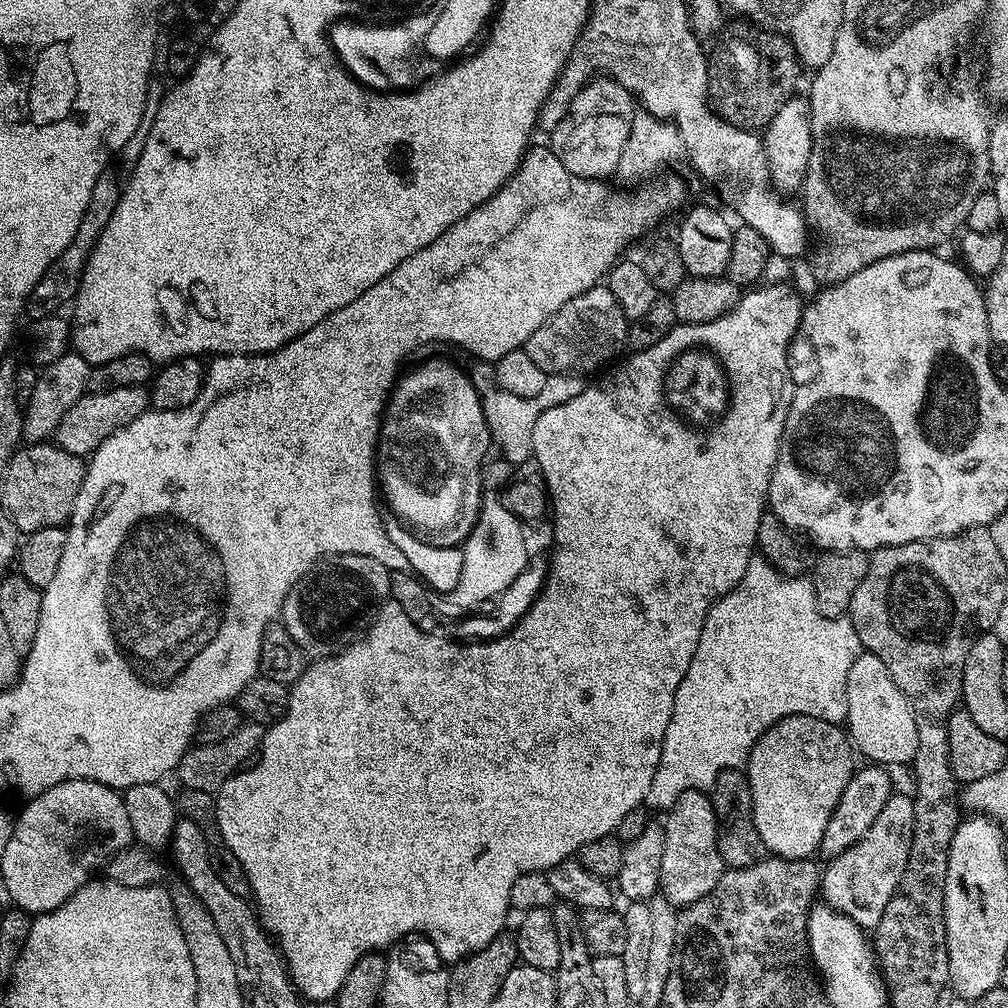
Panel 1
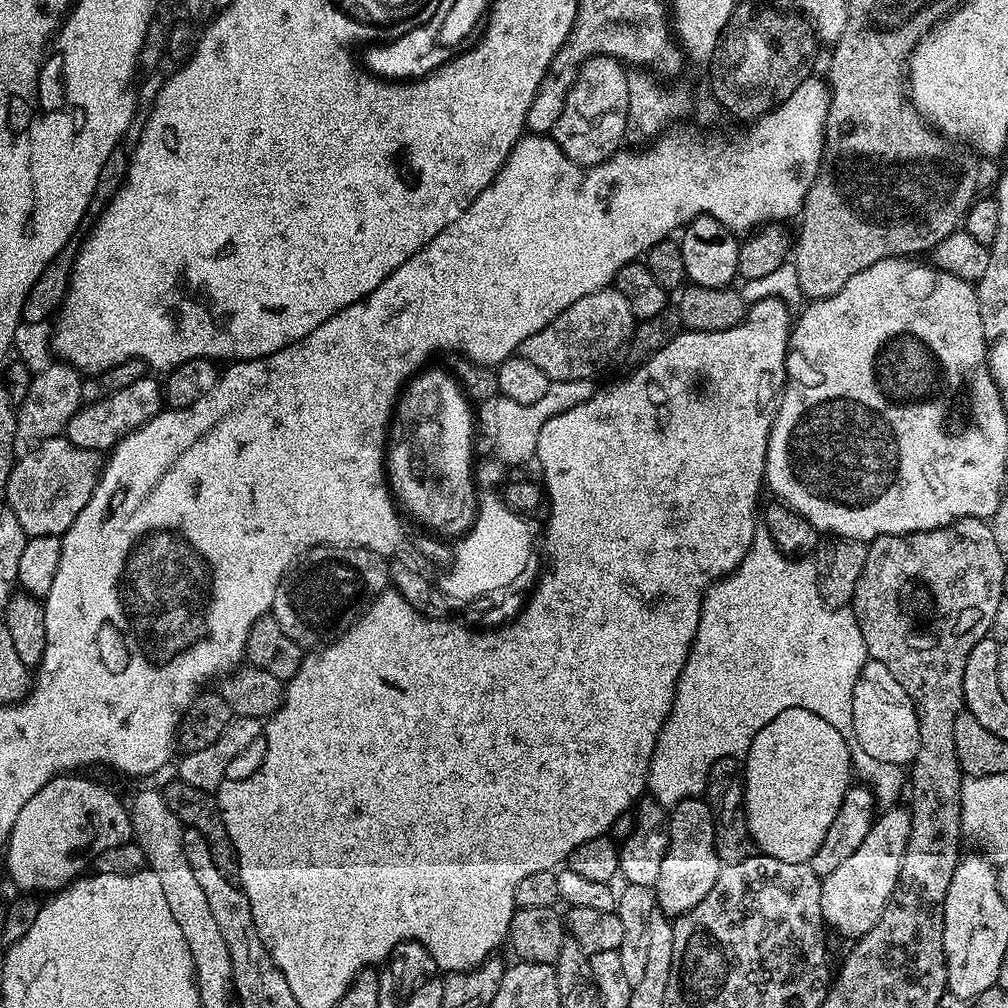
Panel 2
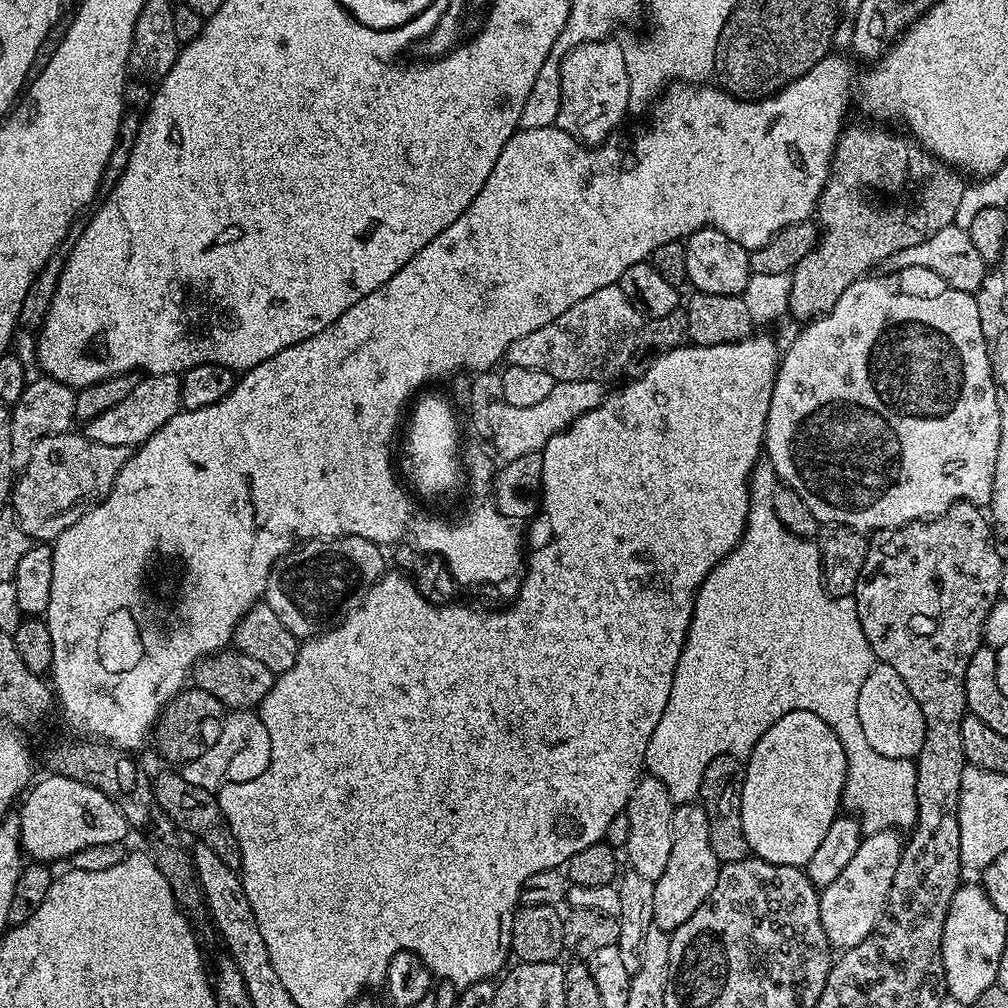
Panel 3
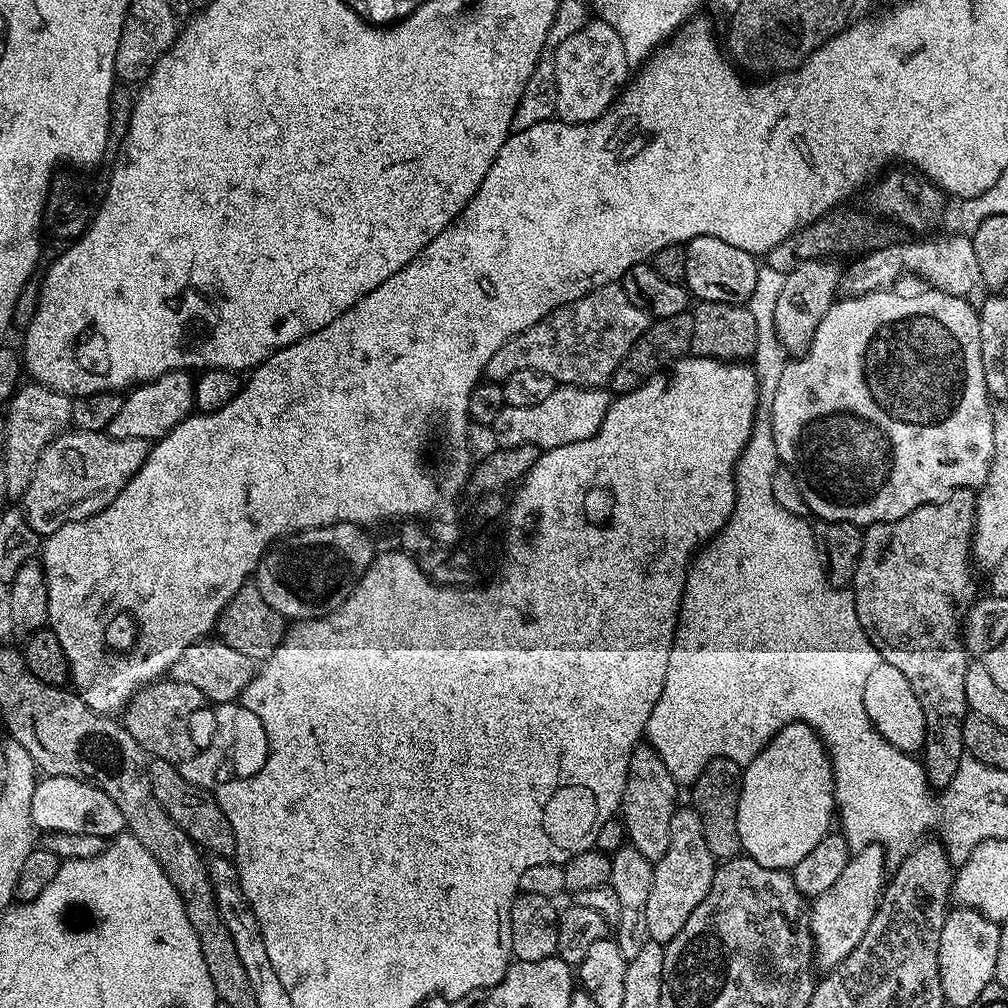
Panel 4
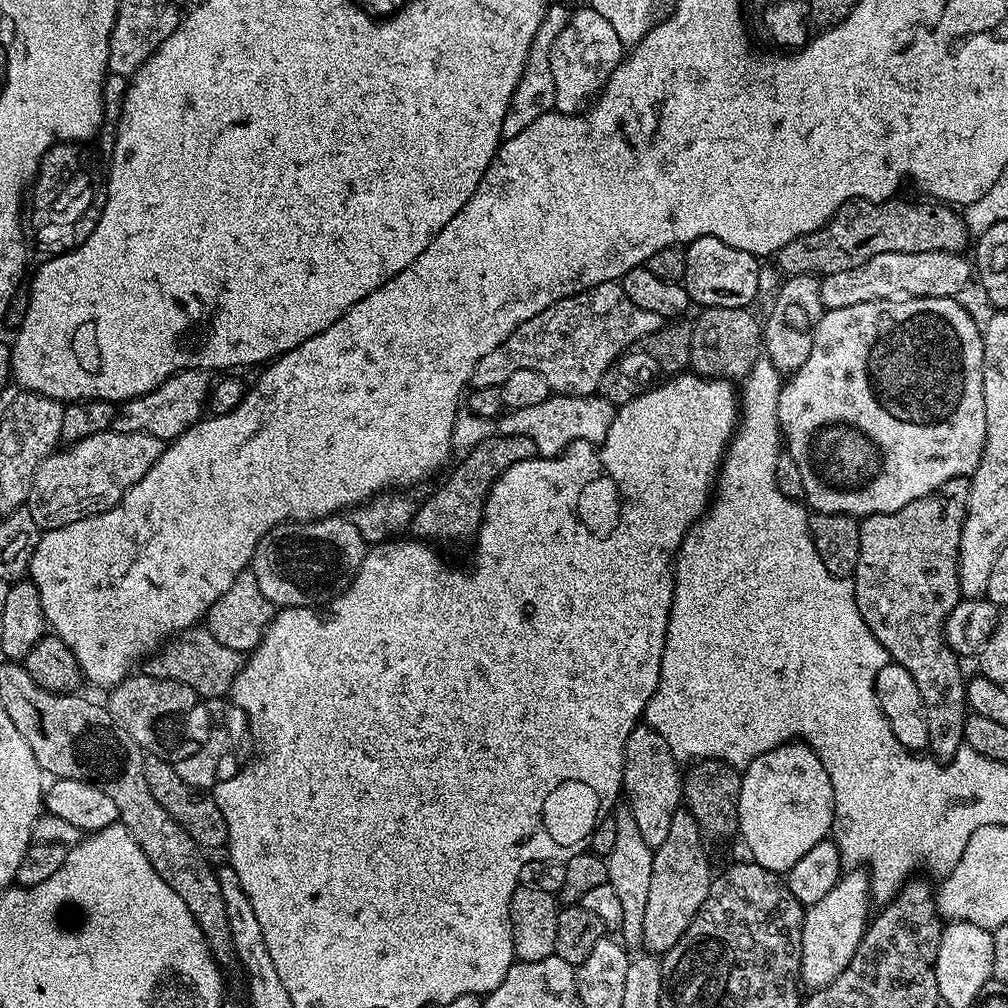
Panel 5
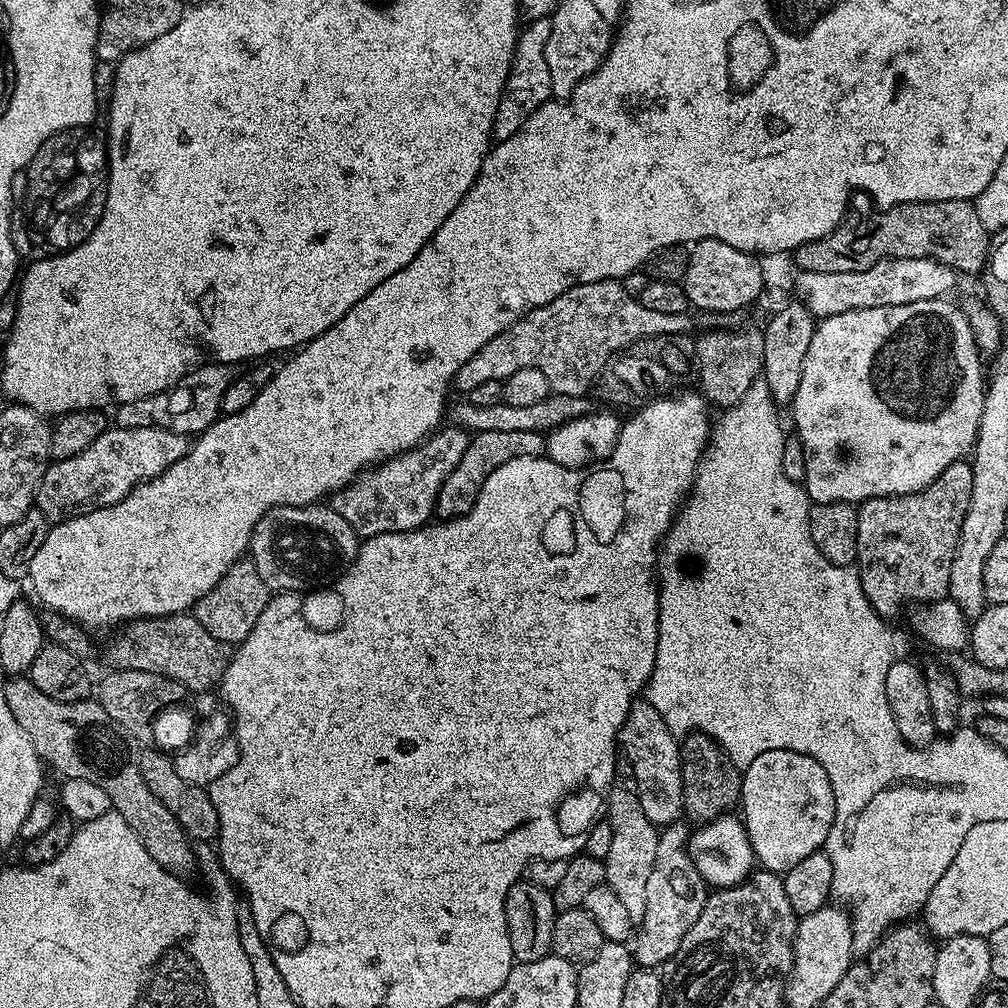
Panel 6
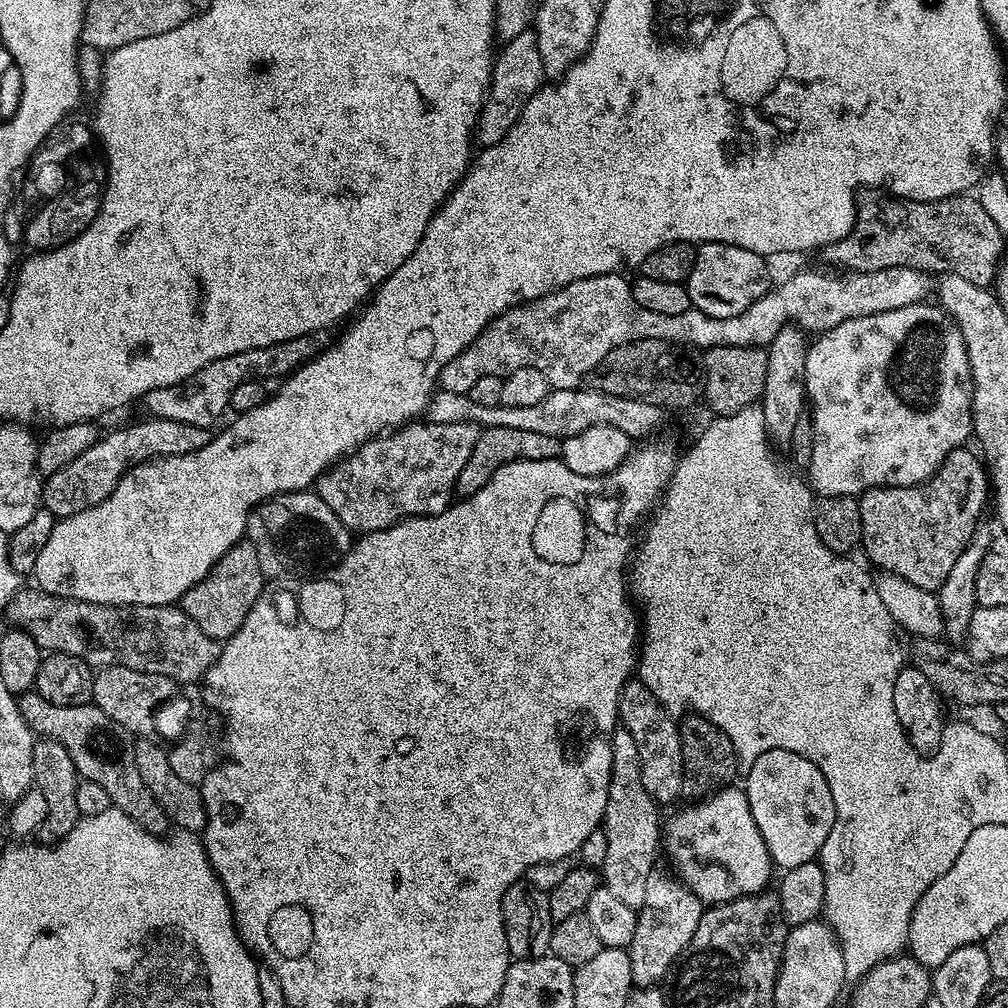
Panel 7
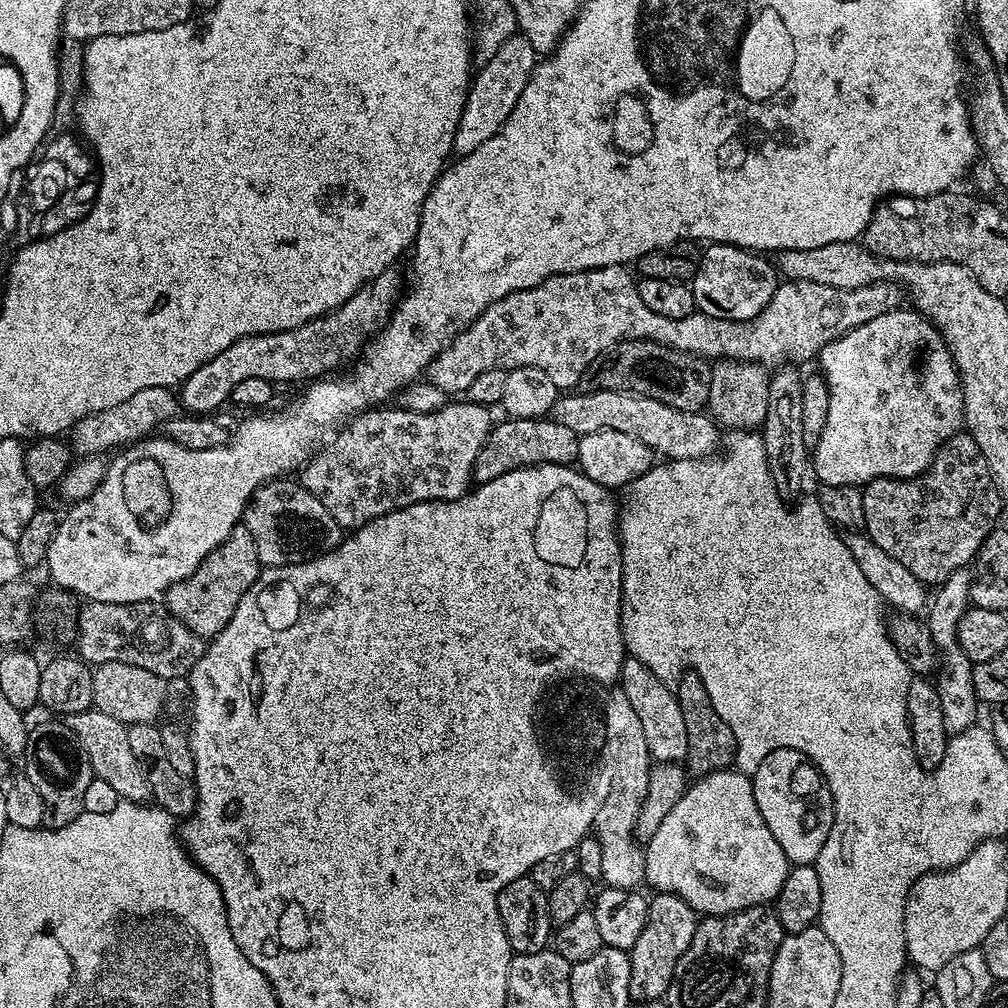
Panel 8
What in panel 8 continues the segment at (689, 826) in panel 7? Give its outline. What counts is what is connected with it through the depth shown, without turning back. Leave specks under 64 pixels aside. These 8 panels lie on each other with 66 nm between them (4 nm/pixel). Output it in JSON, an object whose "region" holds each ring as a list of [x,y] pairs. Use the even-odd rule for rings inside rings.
{"region":[[[735,767],[723,768],[717,772],[712,772],[709,776],[701,776],[693,779],[690,786],[685,787],[682,798],[678,798],[678,802],[674,802],[674,810],[670,810],[670,814],[666,814],[666,818],[662,818],[662,826],[658,826],[658,830],[654,830],[654,834],[647,837],[646,847],[644,848],[644,879],[650,885],[653,884],[653,889],[656,892],[673,892],[678,898],[682,898],[688,903],[697,914],[703,914],[704,916],[725,916],[731,912],[737,912],[738,910],[746,910],[747,908],[759,908],[761,906],[768,906],[776,899],[776,895],[782,890],[782,882],[786,882],[786,874],[788,873],[790,865],[786,854],[782,854],[782,846],[778,846],[778,838],[774,838],[774,834],[770,834],[770,826],[766,826],[766,818],[762,818],[762,810],[758,810],[758,802],[754,802],[754,786],[752,785],[752,778],[749,773],[737,770]]]}

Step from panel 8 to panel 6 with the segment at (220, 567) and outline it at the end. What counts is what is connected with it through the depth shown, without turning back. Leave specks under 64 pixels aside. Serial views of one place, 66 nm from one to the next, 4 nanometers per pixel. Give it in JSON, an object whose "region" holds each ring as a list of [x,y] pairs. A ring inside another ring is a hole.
{"region":[[[241,558],[234,566],[206,594],[196,603],[194,615],[202,626],[215,640],[219,640],[225,646],[239,646],[254,630],[254,622],[262,618],[262,610],[266,610],[270,599],[270,593],[266,582],[262,582],[262,577],[258,574],[258,566],[250,558]]]}

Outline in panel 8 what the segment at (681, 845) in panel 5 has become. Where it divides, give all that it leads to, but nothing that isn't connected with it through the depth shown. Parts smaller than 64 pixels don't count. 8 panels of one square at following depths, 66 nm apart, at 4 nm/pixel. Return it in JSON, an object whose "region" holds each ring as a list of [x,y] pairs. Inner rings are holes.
{"region":[[[656,892],[649,899],[646,926],[642,926],[642,934],[638,934],[638,942],[634,942],[630,950],[630,994],[633,1001],[647,1002],[667,997],[674,978],[674,966],[678,958],[686,954],[686,946],[690,946],[690,938],[694,938],[697,923],[697,912],[673,892]]]}

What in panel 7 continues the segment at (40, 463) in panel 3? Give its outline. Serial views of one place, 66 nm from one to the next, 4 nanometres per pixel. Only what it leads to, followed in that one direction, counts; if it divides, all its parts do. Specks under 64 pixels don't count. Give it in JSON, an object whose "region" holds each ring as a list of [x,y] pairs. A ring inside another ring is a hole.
{"region":[[[143,418],[129,428],[120,428],[117,432],[101,435],[70,466],[62,466],[54,475],[47,477],[42,484],[42,504],[53,516],[63,518],[82,514],[90,506],[98,506],[118,486],[128,469],[136,464],[153,458],[185,456],[188,452],[197,452],[206,446],[210,439],[209,429],[202,426],[186,426],[186,422],[170,422],[155,418]]]}

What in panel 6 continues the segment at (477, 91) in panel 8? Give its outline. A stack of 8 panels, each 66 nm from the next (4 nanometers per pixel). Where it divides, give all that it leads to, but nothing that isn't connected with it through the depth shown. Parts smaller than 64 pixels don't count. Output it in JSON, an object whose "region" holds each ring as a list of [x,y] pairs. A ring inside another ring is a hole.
{"region":[[[545,18],[534,20],[523,25],[516,38],[516,53],[512,59],[512,69],[508,80],[504,83],[504,93],[500,96],[498,110],[494,114],[492,139],[499,142],[510,138],[547,100],[553,99],[550,86],[550,70],[546,66],[546,42],[552,33],[552,21]]]}

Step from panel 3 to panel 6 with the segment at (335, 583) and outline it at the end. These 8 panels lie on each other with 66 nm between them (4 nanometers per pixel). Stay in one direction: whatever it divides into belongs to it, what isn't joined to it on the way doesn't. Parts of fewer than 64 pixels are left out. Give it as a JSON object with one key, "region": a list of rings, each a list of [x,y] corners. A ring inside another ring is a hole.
{"region":[[[323,503],[272,508],[252,531],[250,559],[258,566],[269,593],[307,594],[336,583],[360,552],[361,537],[330,506]]]}

